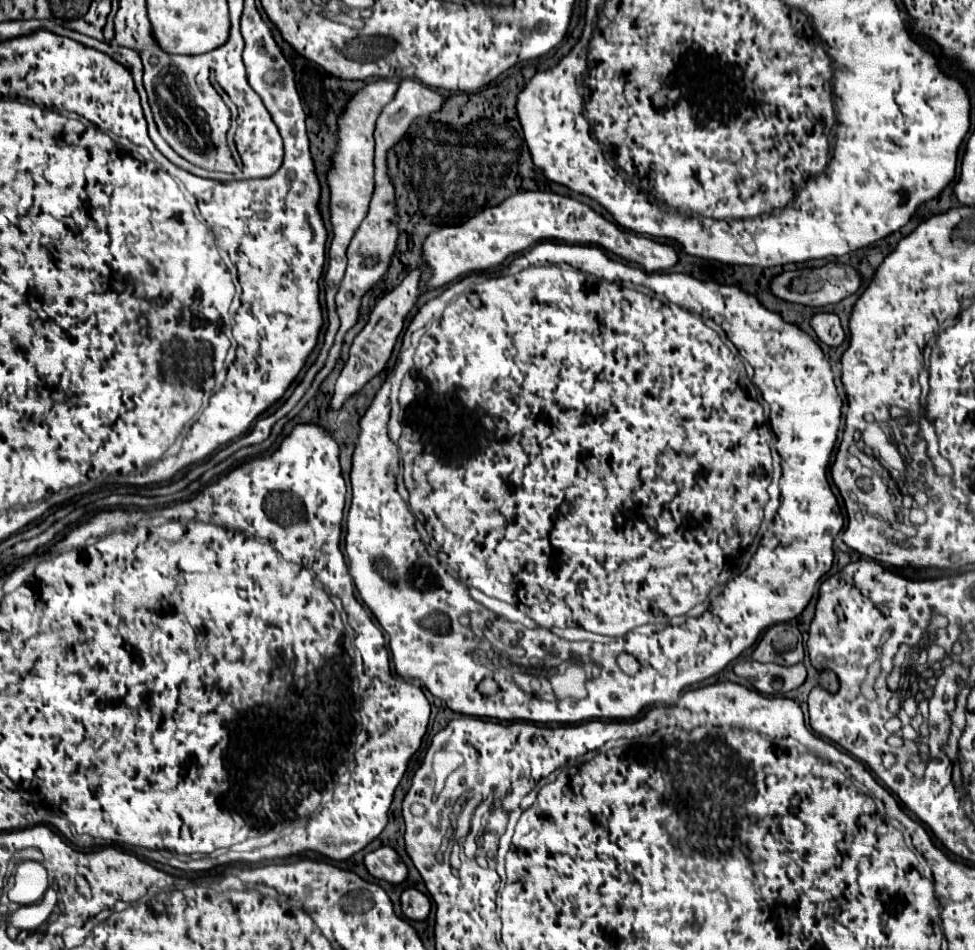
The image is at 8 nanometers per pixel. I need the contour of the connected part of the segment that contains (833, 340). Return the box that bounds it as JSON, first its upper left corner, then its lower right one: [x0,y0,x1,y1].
[811,312,845,346]

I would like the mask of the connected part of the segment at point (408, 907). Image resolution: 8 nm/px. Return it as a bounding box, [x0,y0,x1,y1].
[401,888,431,920]

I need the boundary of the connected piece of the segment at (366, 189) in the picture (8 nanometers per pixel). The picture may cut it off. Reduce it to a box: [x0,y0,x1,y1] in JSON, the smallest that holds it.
[199,80,399,472]

